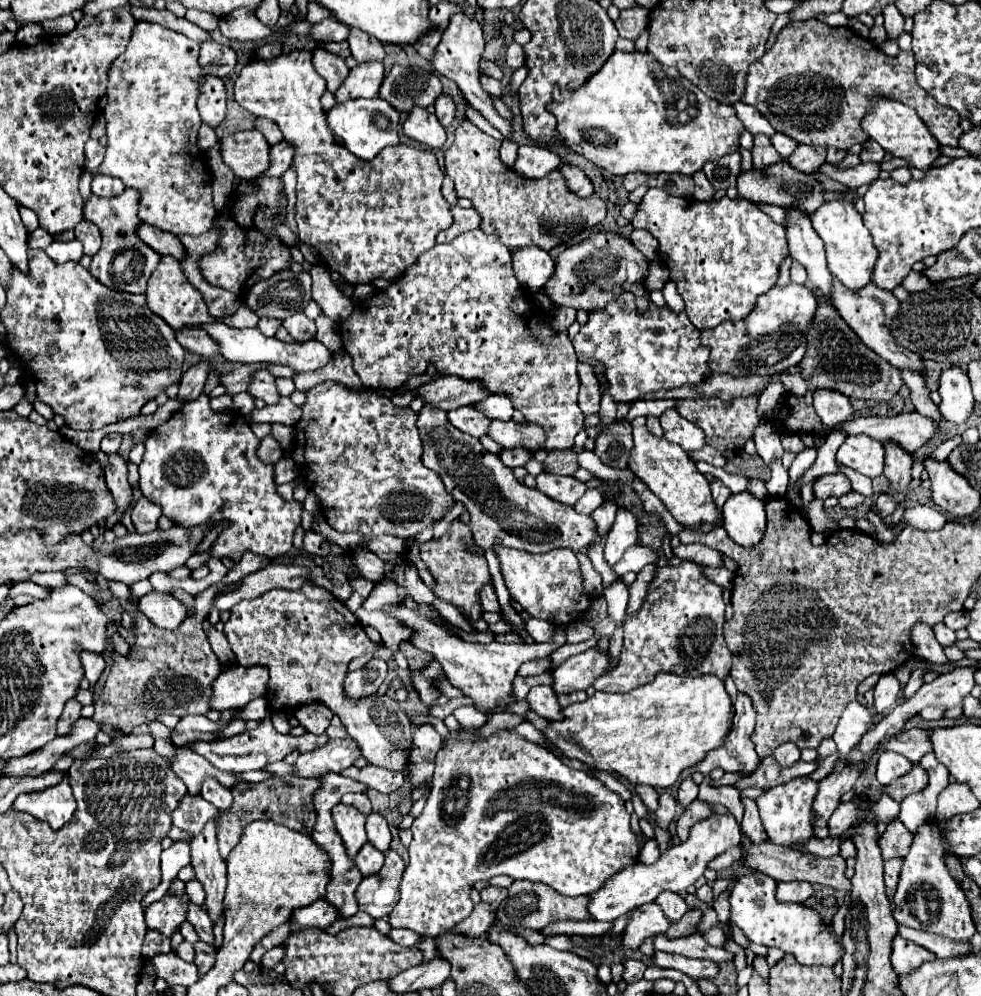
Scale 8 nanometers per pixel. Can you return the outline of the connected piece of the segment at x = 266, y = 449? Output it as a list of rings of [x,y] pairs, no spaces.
[[[266,436],[264,440],[260,440],[260,446],[258,446],[258,458],[266,464],[274,464],[278,462],[282,456],[282,448],[280,444],[272,438],[272,436]]]

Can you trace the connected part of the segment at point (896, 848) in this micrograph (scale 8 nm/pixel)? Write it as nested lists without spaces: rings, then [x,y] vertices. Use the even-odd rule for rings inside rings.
[[[896,820],[894,824],[888,824],[886,832],[878,840],[880,850],[882,850],[882,860],[904,858],[912,844],[912,838],[914,836],[910,832],[906,832],[906,826],[900,820]]]

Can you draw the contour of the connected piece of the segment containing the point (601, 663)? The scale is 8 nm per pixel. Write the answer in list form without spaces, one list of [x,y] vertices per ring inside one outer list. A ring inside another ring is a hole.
[[[596,648],[570,656],[552,672],[552,678],[554,678],[552,690],[556,694],[586,690],[598,676],[608,672],[608,666],[610,666],[608,654],[600,654]]]

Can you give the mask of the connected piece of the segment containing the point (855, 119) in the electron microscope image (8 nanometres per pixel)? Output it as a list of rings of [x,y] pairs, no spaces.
[[[800,20],[786,24],[778,36],[772,48],[762,56],[762,60],[754,62],[750,66],[748,78],[746,78],[746,96],[742,102],[754,106],[760,110],[768,122],[774,126],[776,132],[782,132],[798,144],[806,146],[834,146],[840,150],[848,150],[856,142],[866,142],[868,136],[860,128],[860,120],[866,114],[868,98],[872,96],[888,96],[892,100],[898,100],[918,112],[922,122],[928,126],[932,136],[942,146],[958,146],[958,138],[962,134],[960,128],[960,116],[952,112],[950,108],[942,108],[932,96],[926,96],[926,90],[918,88],[914,80],[914,54],[900,52],[896,58],[886,56],[880,52],[872,40],[858,38],[850,28],[846,26],[828,26],[820,20]]]

